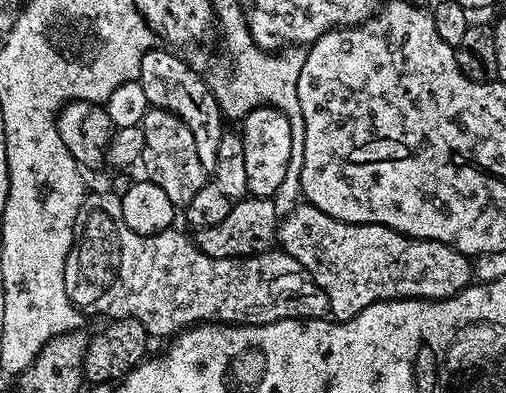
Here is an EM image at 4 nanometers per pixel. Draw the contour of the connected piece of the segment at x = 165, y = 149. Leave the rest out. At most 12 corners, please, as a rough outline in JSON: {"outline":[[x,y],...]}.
{"outline":[[147,110],[144,177],[185,207],[207,181],[191,128]]}

